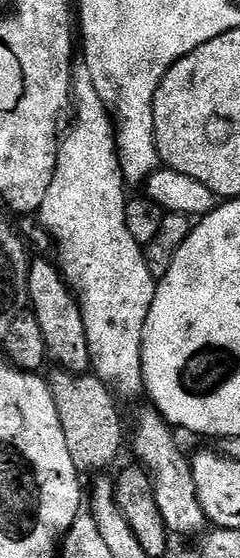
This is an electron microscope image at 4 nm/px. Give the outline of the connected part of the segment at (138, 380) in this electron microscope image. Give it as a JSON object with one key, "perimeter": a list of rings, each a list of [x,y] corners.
{"perimeter":[[[78,60],[73,63],[74,68],[74,88],[72,91],[72,106],[76,111],[78,109],[78,119],[74,122],[74,127],[70,130],[70,135],[61,139],[58,148],[58,163],[56,172],[52,176],[52,184],[48,187],[48,196],[44,196],[44,204],[40,211],[41,225],[44,227],[47,235],[58,245],[58,254],[62,257],[60,269],[66,275],[66,281],[70,283],[73,291],[78,296],[78,302],[82,306],[82,315],[84,316],[84,328],[88,332],[88,344],[90,345],[90,364],[93,373],[101,378],[103,382],[109,384],[115,395],[126,398],[143,397],[146,381],[142,375],[142,341],[144,340],[144,324],[148,320],[148,308],[154,299],[154,287],[156,280],[152,272],[148,272],[146,255],[143,246],[136,240],[132,240],[132,232],[128,232],[126,223],[126,203],[128,201],[127,191],[124,189],[122,173],[120,172],[120,160],[118,159],[118,149],[114,139],[114,124],[104,104],[100,100],[100,92],[96,92],[96,84],[92,84],[92,72],[88,72],[88,64],[84,60]]]}

